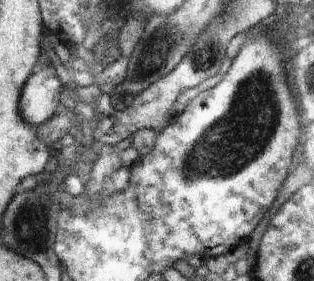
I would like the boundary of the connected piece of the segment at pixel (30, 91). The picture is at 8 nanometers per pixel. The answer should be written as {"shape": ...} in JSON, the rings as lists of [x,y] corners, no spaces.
{"shape":[[[37,65],[34,72],[25,82],[23,91],[21,92],[19,109],[21,110],[23,119],[29,125],[36,128],[38,125],[50,120],[56,114],[56,108],[58,108],[58,102],[60,102],[61,88],[62,83],[55,73],[54,65],[52,69]]]}

